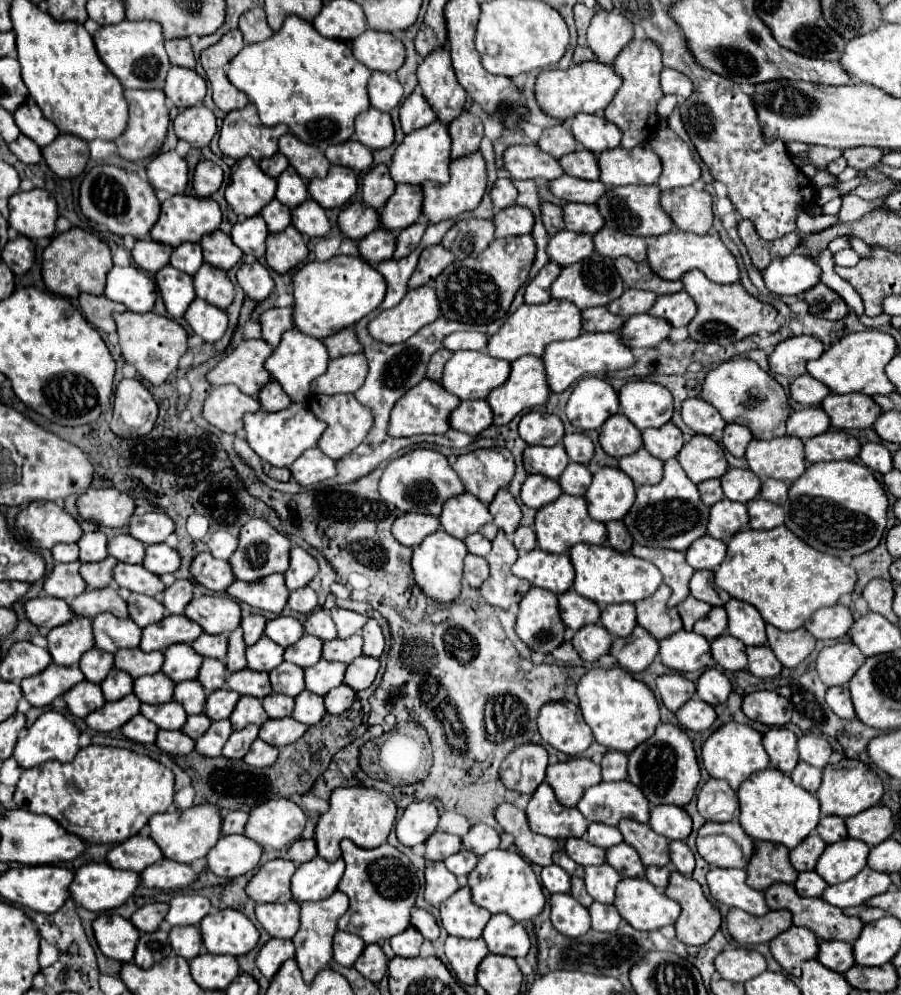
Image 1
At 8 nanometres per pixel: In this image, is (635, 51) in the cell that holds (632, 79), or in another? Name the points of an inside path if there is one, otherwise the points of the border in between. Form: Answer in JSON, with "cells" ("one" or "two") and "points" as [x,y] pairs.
{"cells":"one","points":[[626,70]]}

